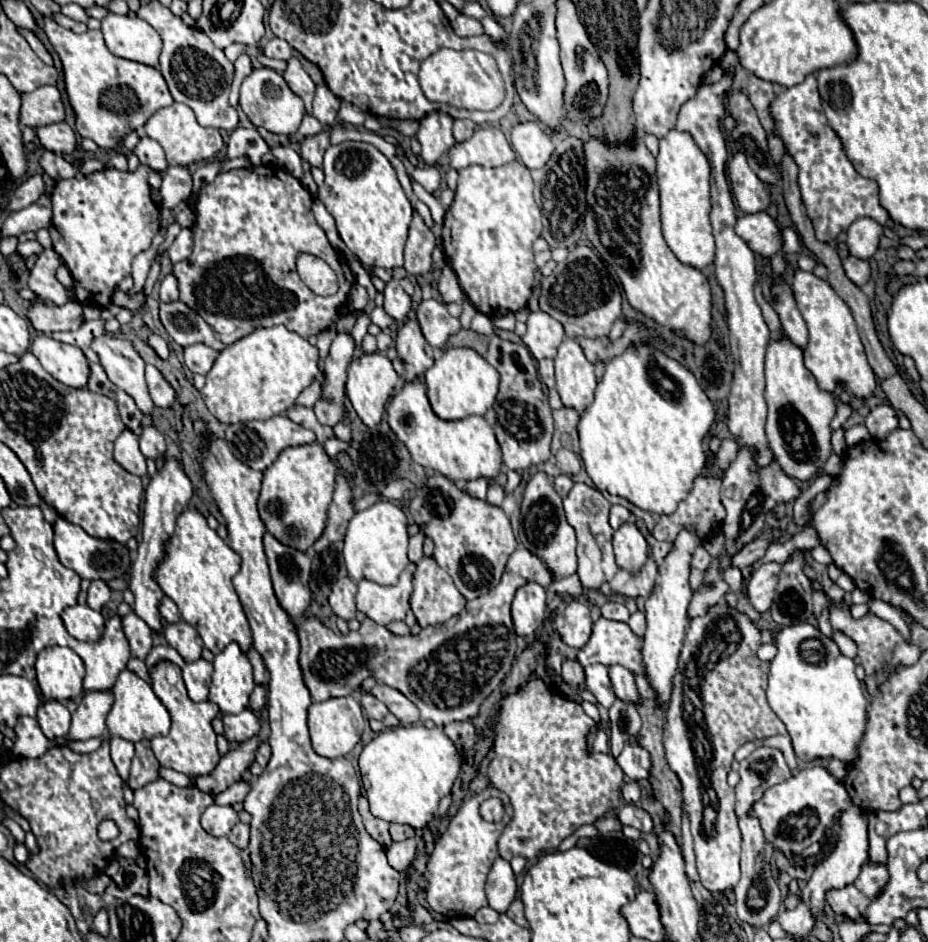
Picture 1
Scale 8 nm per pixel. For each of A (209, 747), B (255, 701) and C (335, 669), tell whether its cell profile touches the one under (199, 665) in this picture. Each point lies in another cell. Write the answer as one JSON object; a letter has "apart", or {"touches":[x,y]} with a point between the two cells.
{"A":{"touches":[187,691]},"B":"apart","C":"apart"}

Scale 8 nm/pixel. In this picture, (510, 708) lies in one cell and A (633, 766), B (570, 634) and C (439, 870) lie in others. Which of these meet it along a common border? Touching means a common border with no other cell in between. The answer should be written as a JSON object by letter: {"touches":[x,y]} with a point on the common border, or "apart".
{"A":{"touches":[618,766]},"B":"apart","C":{"touches":[510,818]}}

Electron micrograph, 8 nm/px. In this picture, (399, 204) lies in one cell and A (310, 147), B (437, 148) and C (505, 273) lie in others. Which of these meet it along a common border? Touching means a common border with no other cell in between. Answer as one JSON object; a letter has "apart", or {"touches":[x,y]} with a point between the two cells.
{"A":{"touches":[323,155]},"B":"apart","C":"apart"}

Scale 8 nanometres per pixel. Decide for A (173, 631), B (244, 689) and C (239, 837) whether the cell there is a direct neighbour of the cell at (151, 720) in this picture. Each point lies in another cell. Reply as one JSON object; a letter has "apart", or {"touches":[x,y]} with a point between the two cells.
{"A":"apart","B":"apart","C":"apart"}

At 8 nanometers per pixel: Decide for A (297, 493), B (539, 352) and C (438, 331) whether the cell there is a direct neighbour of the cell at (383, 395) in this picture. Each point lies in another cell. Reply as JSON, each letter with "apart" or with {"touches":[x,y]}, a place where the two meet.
{"A":"apart","B":"apart","C":"apart"}

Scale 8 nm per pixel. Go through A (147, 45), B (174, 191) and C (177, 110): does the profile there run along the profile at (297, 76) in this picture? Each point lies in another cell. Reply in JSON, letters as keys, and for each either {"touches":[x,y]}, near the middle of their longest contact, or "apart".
{"A":"apart","B":"apart","C":"apart"}

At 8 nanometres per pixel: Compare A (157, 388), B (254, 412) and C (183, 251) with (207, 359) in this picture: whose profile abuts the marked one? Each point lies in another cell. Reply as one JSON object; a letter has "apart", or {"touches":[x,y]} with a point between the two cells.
{"A":"apart","B":{"touches":[213,363]},"C":"apart"}

